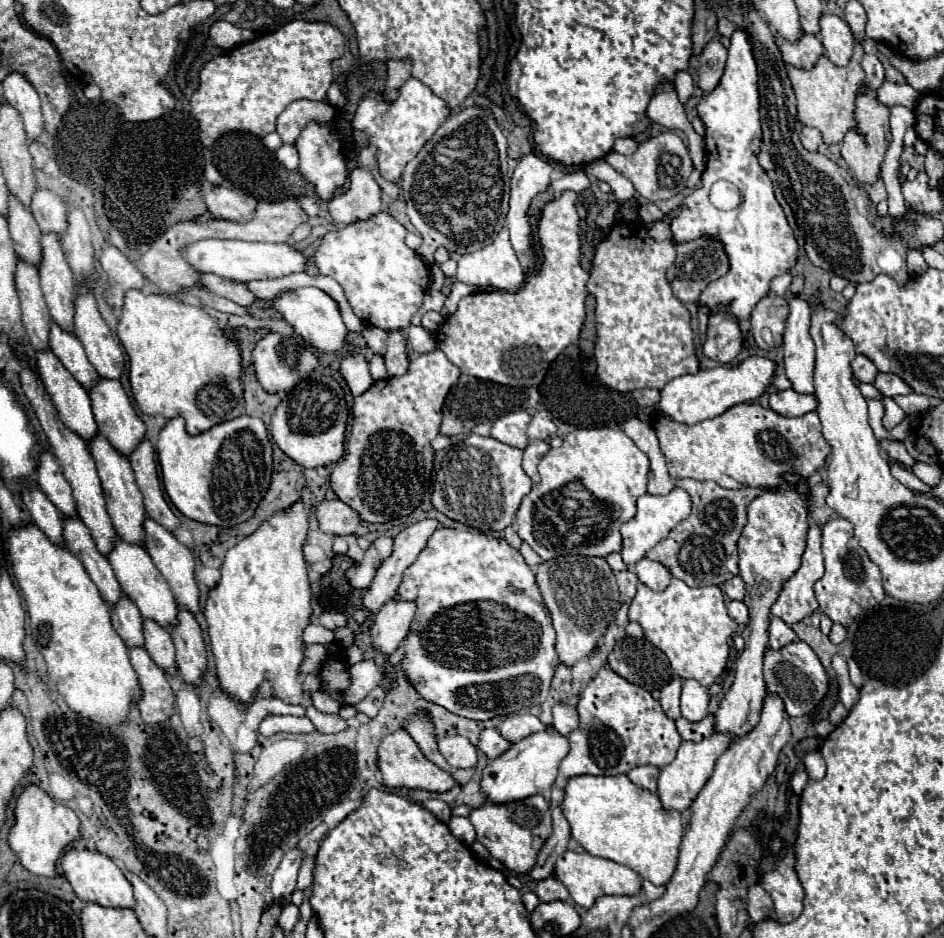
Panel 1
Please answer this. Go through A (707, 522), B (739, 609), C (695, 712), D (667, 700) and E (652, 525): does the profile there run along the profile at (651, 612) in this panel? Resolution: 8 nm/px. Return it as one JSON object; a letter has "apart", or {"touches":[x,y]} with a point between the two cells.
{"A":{"touches":[697,586]},"B":{"touches":[730,616]},"C":{"touches":[697,681]},"D":{"touches":[679,676]},"E":"apart"}

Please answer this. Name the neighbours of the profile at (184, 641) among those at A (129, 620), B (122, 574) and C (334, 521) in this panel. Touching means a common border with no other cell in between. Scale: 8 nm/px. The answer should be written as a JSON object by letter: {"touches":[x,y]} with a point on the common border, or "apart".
{"A":"apart","B":{"touches":[175,619]},"C":"apart"}

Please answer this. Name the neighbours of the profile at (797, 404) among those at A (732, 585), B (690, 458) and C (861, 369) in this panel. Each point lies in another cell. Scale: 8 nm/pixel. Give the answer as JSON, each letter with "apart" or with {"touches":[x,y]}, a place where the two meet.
{"A":"apart","B":{"touches":[789,416]},"C":"apart"}

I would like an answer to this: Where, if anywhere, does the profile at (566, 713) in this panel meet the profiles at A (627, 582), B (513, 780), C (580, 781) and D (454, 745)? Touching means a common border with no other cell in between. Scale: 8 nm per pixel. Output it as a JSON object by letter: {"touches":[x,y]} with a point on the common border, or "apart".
{"A":"apart","B":{"touches":[558,731]},"C":"apart","D":"apart"}

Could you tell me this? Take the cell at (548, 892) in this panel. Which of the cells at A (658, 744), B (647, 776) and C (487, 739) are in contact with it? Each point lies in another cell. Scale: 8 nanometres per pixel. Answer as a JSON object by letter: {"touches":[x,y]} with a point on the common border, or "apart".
{"A":{"touches":[544,879]},"B":"apart","C":"apart"}

